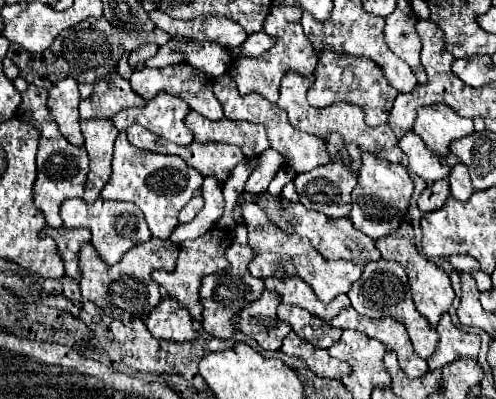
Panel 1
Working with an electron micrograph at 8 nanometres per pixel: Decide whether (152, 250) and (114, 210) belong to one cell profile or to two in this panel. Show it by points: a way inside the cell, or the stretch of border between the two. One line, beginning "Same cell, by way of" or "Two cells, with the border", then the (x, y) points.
Two cells, with the border (90, 242), (94, 245), (96, 252), (103, 261), (106, 261), (109, 265), (116, 265), (131, 247), (135, 247), (139, 243), (146, 243), (152, 237)

